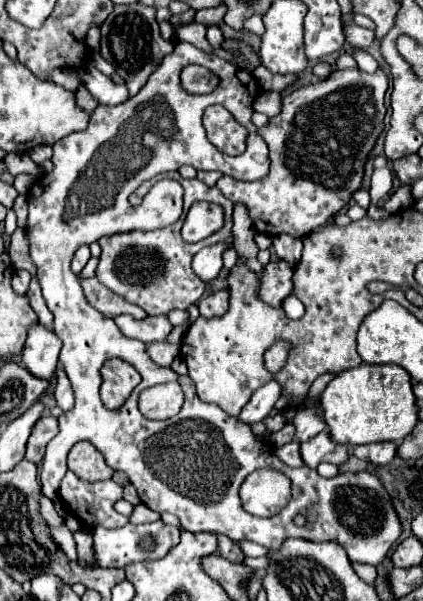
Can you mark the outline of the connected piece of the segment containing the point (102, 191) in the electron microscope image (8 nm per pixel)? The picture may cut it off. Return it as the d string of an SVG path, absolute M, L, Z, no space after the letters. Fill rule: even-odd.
M178 42L174 46L174 52L160 62L156 72L148 78L146 86L134 98L130 98L130 102L116 106L100 104L90 116L86 130L74 132L52 146L54 148L54 154L52 154L54 168L52 168L52 172L46 172L42 178L38 178L32 184L30 194L28 194L30 214L28 214L26 236L30 242L30 258L36 266L36 276L38 276L40 286L42 286L42 296L44 296L50 312L54 314L52 330L64 342L62 352L60 352L60 364L72 382L76 404L70 412L66 412L58 418L60 432L46 446L46 456L44 456L42 474L40 474L42 492L50 500L56 498L60 480L64 478L64 474L68 470L66 456L68 456L70 448L76 442L86 440L98 448L98 452L104 456L106 464L112 470L120 470L128 476L128 480L136 488L142 504L146 504L154 512L160 512L160 514L170 512L170 514L178 516L182 522L182 528L188 532L222 532L230 540L250 540L250 542L266 546L268 550L278 550L278 546L286 538L310 538L314 542L334 540L346 550L346 554L352 562L378 566L378 564L382 564L388 550L392 548L392 544L402 534L402 524L400 524L400 518L392 506L392 498L386 492L386 488L382 486L382 482L378 480L378 476L374 476L370 472L356 472L356 474L346 472L346 474L338 474L334 478L322 478L314 468L308 468L308 466L290 468L290 466L286 466L276 454L272 454L270 444L266 440L254 438L252 430L244 422L228 416L222 408L218 408L214 404L200 402L190 376L180 376L172 368L162 368L162 366L156 366L154 362L150 362L150 356L146 354L144 342L122 336L122 332L114 326L114 320L106 318L104 314L100 314L94 306L90 306L86 302L82 288L78 286L78 276L74 276L70 270L70 260L74 256L74 250L80 246L80 242L92 244L92 242L100 240L102 236L110 236L116 232L151 231L166 228L182 216L182 186L172 182L172 180L154 184L152 190L144 196L142 206L134 207L128 204L128 196L142 182L154 178L156 174L178 170L180 166L190 164L196 170L218 170L218 172L232 176L236 180L258 180L258 178L266 176L268 164L270 164L268 146L266 146L266 142L262 142L262 138L258 138L256 126L250 122L252 112L254 112L252 104L256 98L256 92L258 92L258 84L250 74L246 74L246 80L244 80L244 72L240 68L236 68L236 66L232 66L232 64L228 64L228 62L224 62L212 54L200 52L192 44ZM188 64L200 64L200 66L208 68L212 74L216 74L220 78L218 88L214 92L208 92L208 94L188 94L180 86L180 72ZM212 104L224 106L242 126L248 128L248 132L250 132L248 134L250 156L248 156L248 148L240 156L228 156L228 154L222 154L214 144L208 142L206 130L202 126L202 114L204 114L204 108L208 108ZM110 358L120 358L120 360L132 364L138 370L138 374L142 376L142 382L132 391L126 404L116 412L106 410L106 406L100 402L100 394L98 394L100 368ZM170 380L180 382L180 386L184 390L186 400L184 400L180 414L170 418L170 420L162 420L162 422L144 418L142 412L138 410L138 394L148 386L170 382ZM258 468L282 470L292 480L292 498L290 498L288 506L278 516L254 518L254 516L246 514L240 506L238 488L244 482L244 478L248 476L248 472L258 470Z

